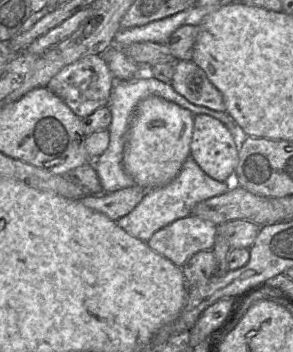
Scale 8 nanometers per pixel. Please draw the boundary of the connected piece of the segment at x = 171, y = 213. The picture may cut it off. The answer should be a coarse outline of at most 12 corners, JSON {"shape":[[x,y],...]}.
{"shape":[[189,156],[166,186],[148,190],[116,220],[147,242],[191,215],[198,203],[227,193]]}

